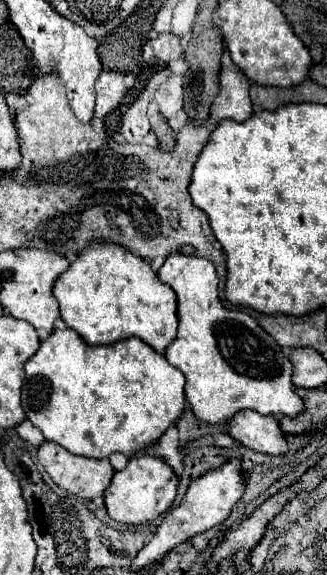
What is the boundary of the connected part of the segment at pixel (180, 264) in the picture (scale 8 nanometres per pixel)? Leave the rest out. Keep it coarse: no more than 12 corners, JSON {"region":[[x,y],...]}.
{"region":[[170,254],[166,360],[194,416],[298,416],[292,362],[218,298],[210,260]]}

